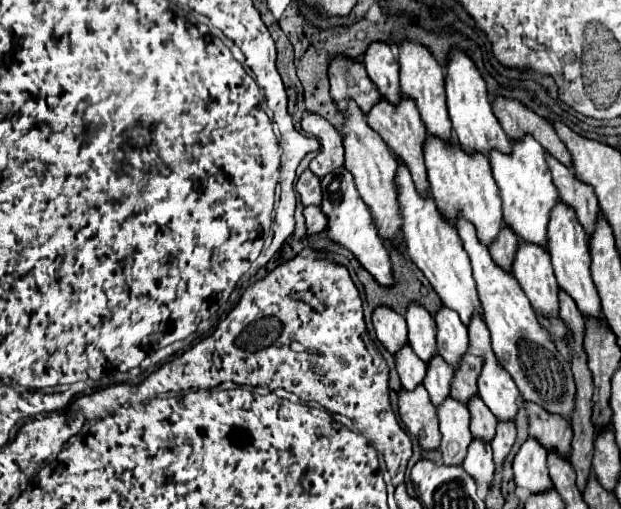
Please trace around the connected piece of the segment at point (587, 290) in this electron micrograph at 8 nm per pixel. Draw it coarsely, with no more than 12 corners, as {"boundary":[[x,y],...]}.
{"boundary":[[556,201],[548,251],[558,285],[582,315],[602,317],[590,277],[586,233],[576,211]]}

